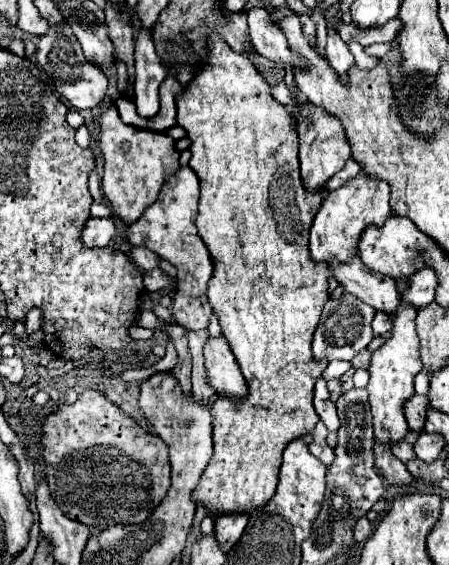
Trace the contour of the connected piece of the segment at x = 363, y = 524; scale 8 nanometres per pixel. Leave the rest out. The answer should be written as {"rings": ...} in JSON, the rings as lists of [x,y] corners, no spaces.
{"rings":[[[365,516],[359,518],[359,520],[357,520],[357,526],[355,526],[355,540],[357,540],[357,542],[365,542],[371,532],[373,532],[371,522],[369,522]]]}

